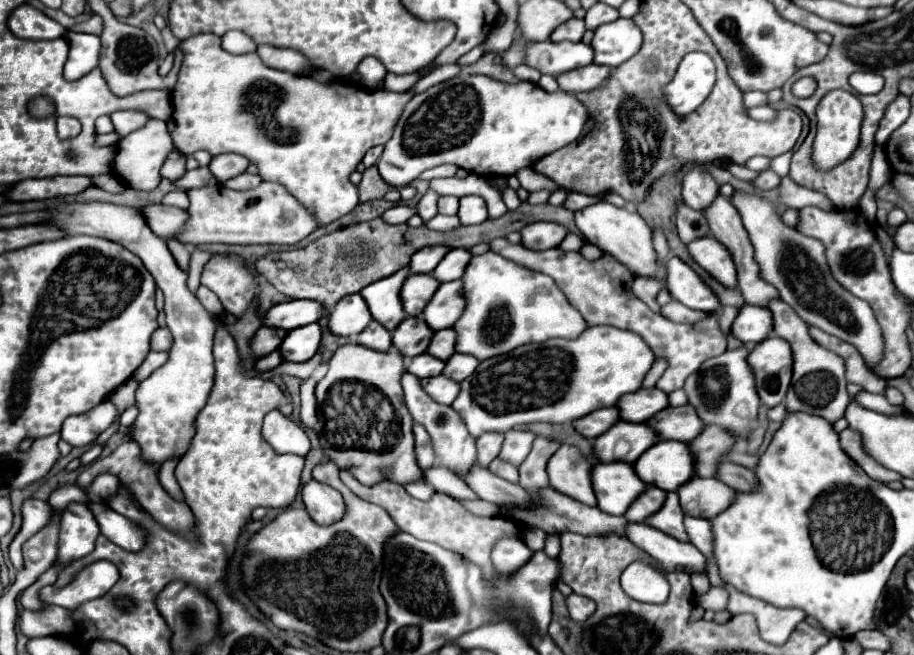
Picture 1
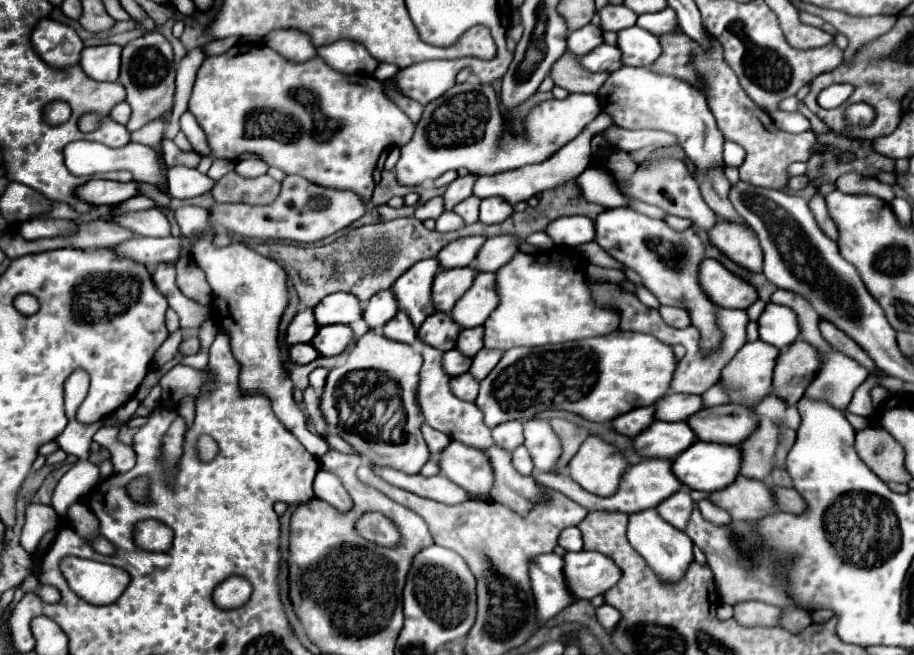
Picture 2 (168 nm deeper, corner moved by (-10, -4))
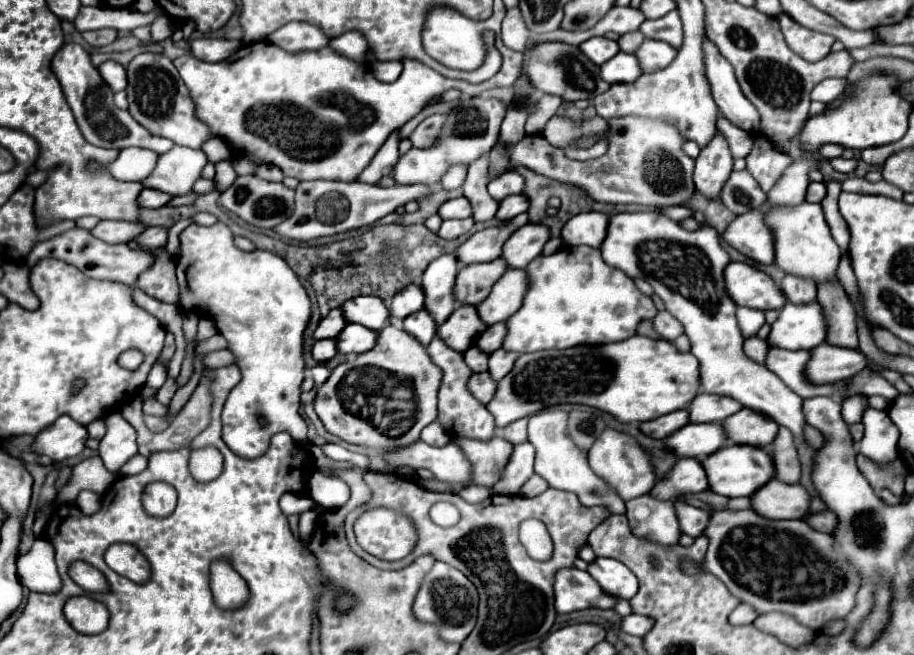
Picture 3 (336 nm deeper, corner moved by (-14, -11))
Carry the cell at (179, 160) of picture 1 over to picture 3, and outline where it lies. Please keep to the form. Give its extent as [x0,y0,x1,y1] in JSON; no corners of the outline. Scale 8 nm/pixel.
[52,44,174,154]

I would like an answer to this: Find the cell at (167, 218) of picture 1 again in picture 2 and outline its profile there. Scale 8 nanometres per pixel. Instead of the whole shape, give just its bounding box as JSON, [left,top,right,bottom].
[110,207,170,237]

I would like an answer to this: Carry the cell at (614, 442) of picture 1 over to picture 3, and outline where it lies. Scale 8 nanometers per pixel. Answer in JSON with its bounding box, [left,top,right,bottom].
[664,424,726,460]

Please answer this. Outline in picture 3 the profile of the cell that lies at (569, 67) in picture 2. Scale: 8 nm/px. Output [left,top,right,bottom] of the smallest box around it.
[522,42,610,102]

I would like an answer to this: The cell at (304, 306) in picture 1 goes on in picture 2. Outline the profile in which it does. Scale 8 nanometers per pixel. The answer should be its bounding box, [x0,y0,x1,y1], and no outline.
[314,293,362,325]

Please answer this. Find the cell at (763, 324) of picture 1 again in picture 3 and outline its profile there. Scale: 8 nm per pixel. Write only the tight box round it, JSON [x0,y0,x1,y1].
[766,304,826,350]

